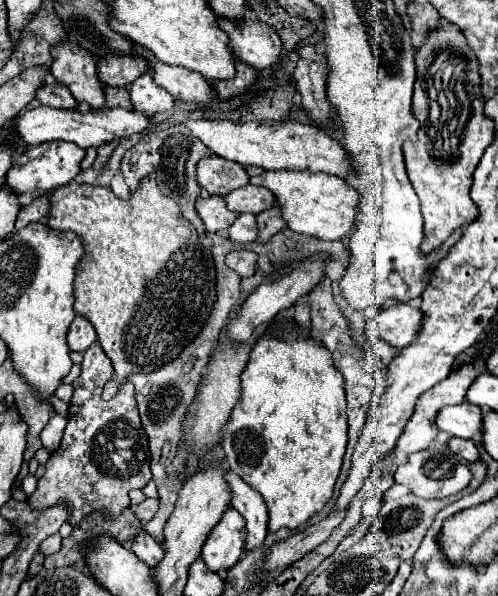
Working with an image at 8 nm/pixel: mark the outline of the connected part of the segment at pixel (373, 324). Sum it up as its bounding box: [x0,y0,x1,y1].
[364,303,420,349]

